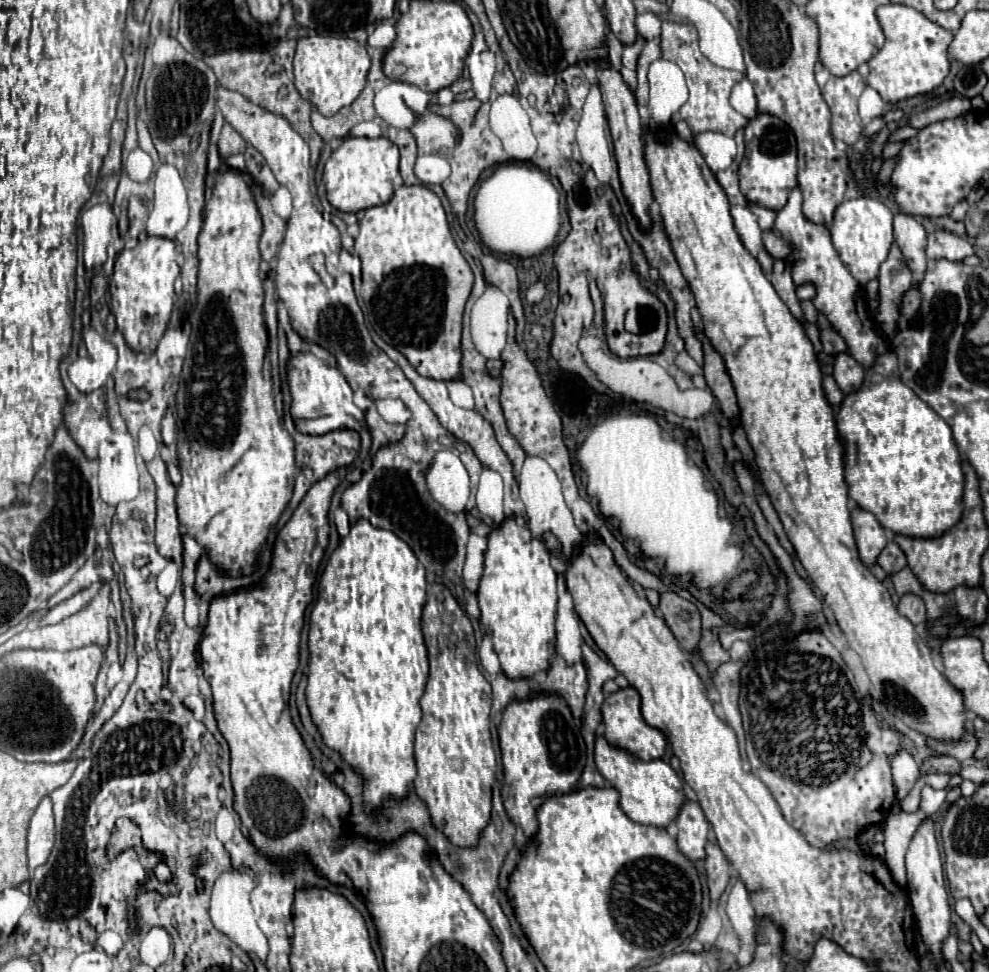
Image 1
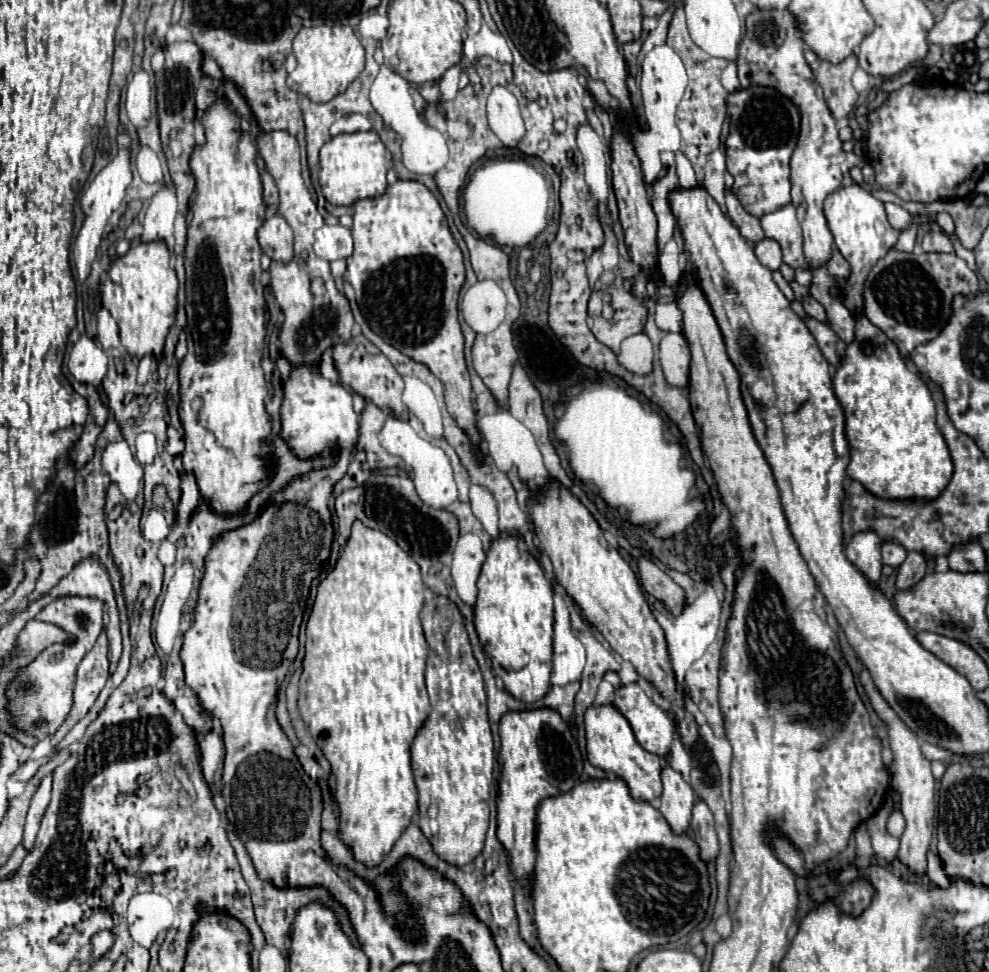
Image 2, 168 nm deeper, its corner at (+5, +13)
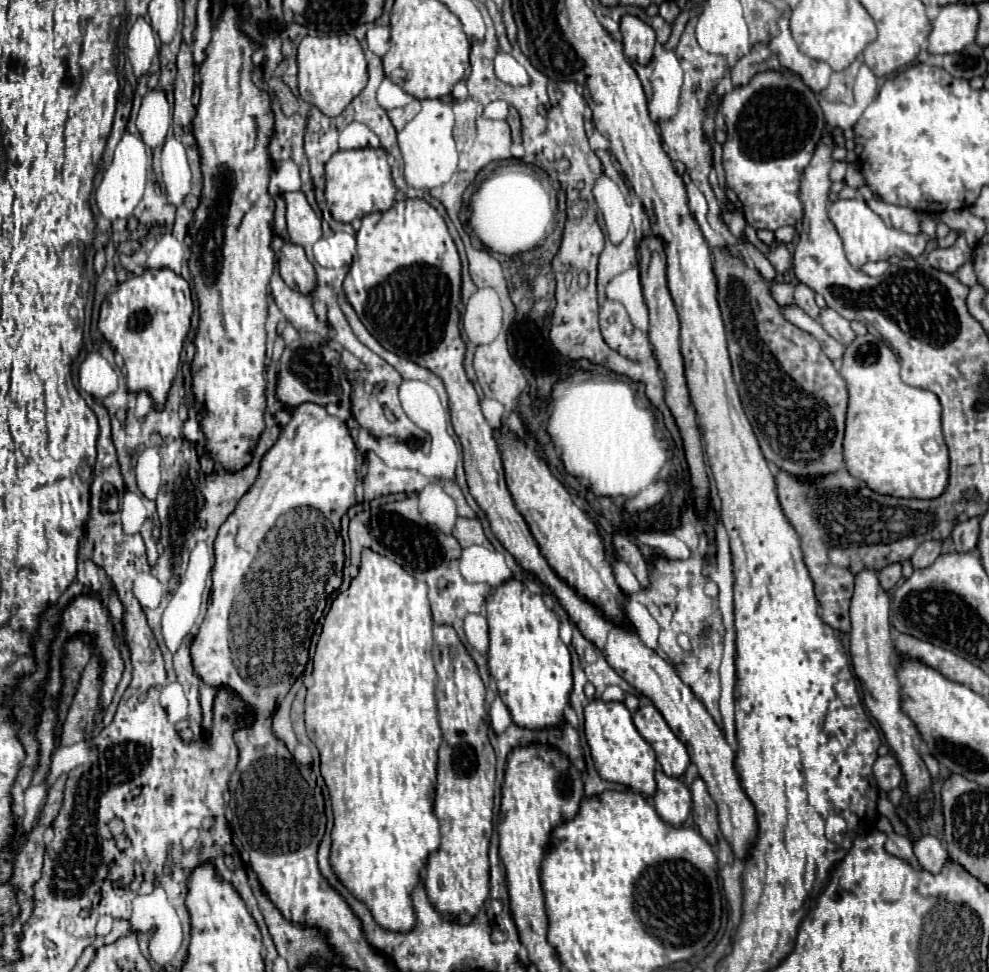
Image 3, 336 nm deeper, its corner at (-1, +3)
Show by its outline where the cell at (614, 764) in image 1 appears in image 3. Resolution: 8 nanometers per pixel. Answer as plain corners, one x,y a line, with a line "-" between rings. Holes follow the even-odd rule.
596,698
584,708
584,716
586,716
586,724
584,724
586,740
600,778
630,786
636,792
654,794
656,792
656,780
654,780
656,756
652,746
638,734
632,722
630,710
622,702
604,702

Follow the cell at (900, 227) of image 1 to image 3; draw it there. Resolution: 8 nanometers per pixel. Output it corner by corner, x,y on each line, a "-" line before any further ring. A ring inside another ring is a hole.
860,186
858,188
858,196
864,198
868,202
868,206
892,228
896,230
904,230
908,234
920,234
918,228
918,218
916,212
904,206
894,206
894,204
886,204
886,202
878,202
872,198
872,190
868,186

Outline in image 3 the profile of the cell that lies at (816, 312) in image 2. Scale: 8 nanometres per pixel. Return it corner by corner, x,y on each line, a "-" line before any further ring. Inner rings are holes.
796,284
794,286
794,304
796,306
800,306
808,316
812,316
812,318
818,318
818,314
820,314
820,308
816,306
816,302
814,302
814,290
812,288
808,288
806,284

